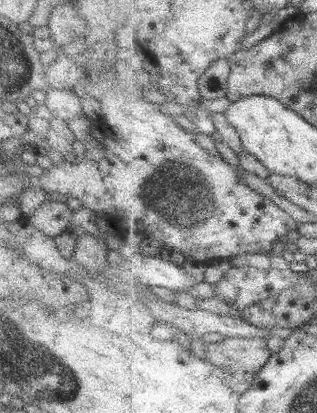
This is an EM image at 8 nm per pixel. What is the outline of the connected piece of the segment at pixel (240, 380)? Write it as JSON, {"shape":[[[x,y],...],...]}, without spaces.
{"shape":[[[261,337],[254,338],[227,338],[223,342],[207,343],[207,358],[209,362],[222,368],[225,384],[231,386],[241,395],[252,388],[256,376],[272,357],[272,351],[267,346],[267,341]]]}

